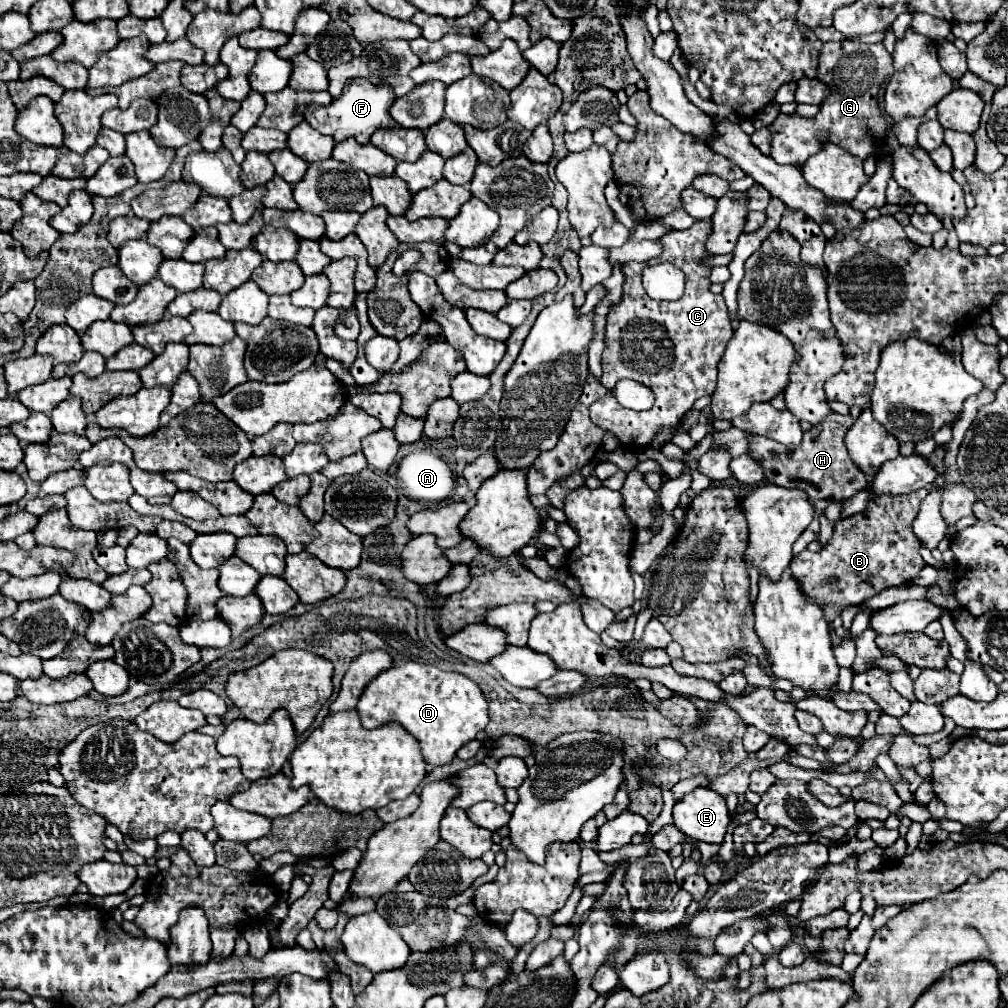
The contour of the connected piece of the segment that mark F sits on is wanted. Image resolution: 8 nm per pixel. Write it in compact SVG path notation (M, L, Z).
M351 79L347 83L347 87L343 89L343 95L333 99L333 103L329 103L327 107L305 107L303 115L305 121L319 129L323 135L331 135L337 143L347 139L347 137L355 137L359 143L369 143L369 137L377 131L377 129L389 129L395 127L395 121L389 115L389 107L395 101L395 95L391 91L391 87L377 87L367 79Z

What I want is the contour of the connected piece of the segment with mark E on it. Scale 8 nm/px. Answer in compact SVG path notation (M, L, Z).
M697 787L673 807L675 827L705 843L721 843L731 821L725 797L709 787Z

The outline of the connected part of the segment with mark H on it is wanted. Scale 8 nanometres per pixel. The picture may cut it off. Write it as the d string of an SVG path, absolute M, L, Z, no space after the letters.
M831 413L827 415L827 419L823 419L823 423L819 423L819 427L813 427L811 431L807 431L803 435L803 441L797 447L785 447L767 437L751 435L751 447L747 455L753 457L763 467L765 479L769 483L775 483L787 489L807 491L807 499L811 499L811 505L815 507L815 511L821 513L827 503L841 497L847 499L867 487L865 475L851 463L845 449L843 437L851 425L853 425L851 415Z

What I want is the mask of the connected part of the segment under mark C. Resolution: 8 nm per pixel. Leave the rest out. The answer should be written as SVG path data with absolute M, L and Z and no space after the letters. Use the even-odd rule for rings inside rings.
M695 221L689 229L685 231L671 231L667 235L663 235L659 241L663 243L663 255L651 259L651 263L663 263L669 261L673 265L677 265L683 273L685 273L685 293L679 301L653 301L643 285L641 285L641 271L647 263L627 263L621 267L623 275L625 275L625 283L623 283L623 301L613 307L613 311L607 317L607 333L605 333L605 351L603 351L603 377L601 383L603 387L609 389L609 393L603 399L597 399L589 411L591 411L591 421L595 421L595 425L611 431L625 449L629 451L639 451L643 447L647 447L653 437L663 431L663 429L675 429L679 425L679 421L683 419L683 415L693 407L693 403L703 397L703 395L711 395L715 391L715 383L717 383L717 363L729 343L729 339L733 337L733 321L729 319L729 311L727 305L723 301L723 295L715 295L709 291L709 267L705 267L701 263L701 259L707 255L705 251L705 241L711 233L711 223L709 221ZM619 379L633 379L645 387L649 387L655 393L655 405L647 411L633 411L633 409L625 409L617 403L615 395L611 393L611 389L615 387L615 383Z

